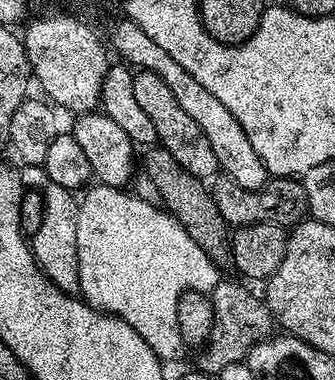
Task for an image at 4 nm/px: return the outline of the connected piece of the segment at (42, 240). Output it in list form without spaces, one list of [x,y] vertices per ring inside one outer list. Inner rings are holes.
[[[21,165],[19,169],[21,184],[27,189],[40,189],[44,199],[43,222],[31,237],[31,248],[38,268],[53,285],[64,293],[75,295],[80,292],[78,273],[78,200],[72,190],[65,189],[59,183],[52,183],[42,165]]]

